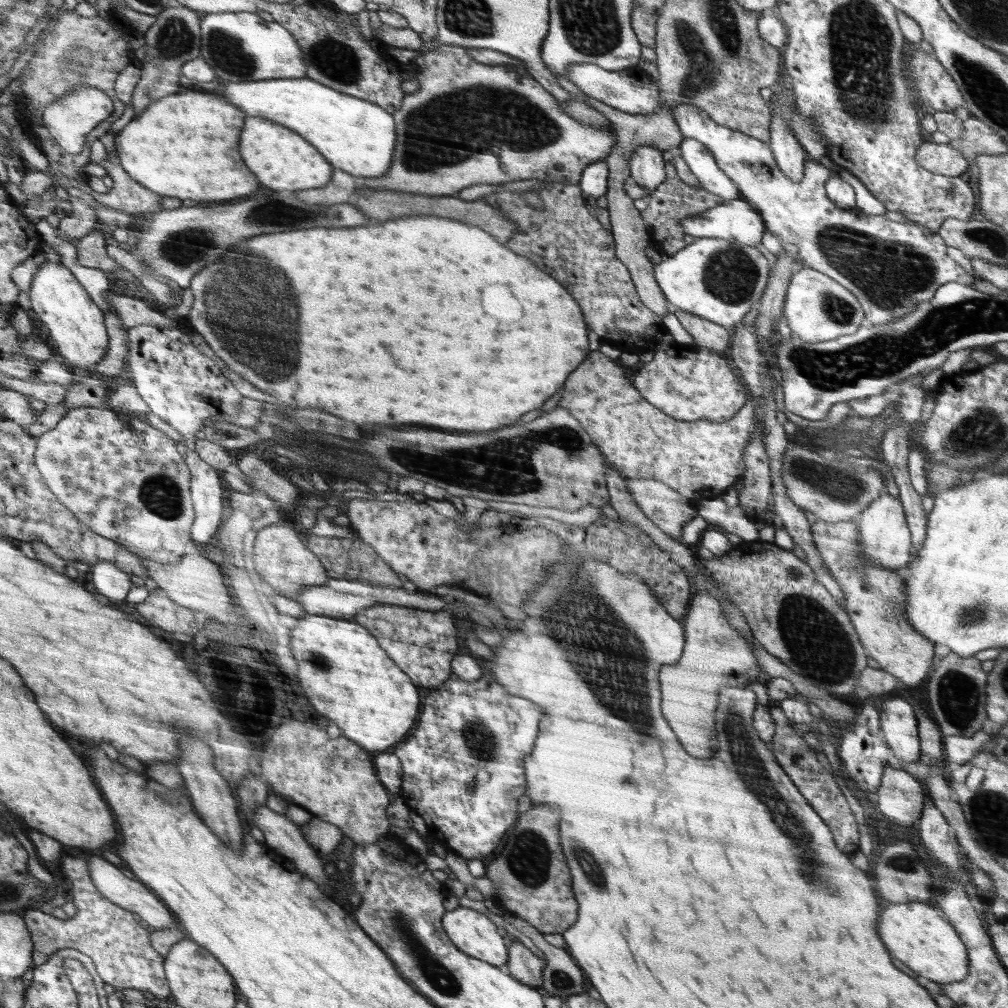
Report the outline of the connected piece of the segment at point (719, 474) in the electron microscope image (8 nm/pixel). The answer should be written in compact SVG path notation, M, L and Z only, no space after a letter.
M600 350L590 352L589 359L572 374L574 376L570 376L565 382L558 408L566 408L577 417L581 427L589 433L605 460L622 477L662 481L679 495L701 501L722 497L724 490L745 474L745 450L758 427L754 402L748 400L730 420L724 422L706 419L681 421L656 409L642 398L627 379L624 368L615 364L614 360L602 354Z

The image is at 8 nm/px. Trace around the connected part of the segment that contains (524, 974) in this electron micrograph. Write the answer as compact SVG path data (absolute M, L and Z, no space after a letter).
M513 939L509 948L509 963L506 964L510 974L524 984L541 987L543 985L543 970L545 960L534 955L520 941Z

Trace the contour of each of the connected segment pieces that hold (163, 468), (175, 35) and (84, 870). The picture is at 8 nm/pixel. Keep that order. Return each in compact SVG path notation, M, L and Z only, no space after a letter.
M85 407L71 410L60 422L59 425L51 429L39 439L37 448L37 466L41 474L47 480L50 488L56 493L56 496L84 523L89 524L98 534L106 538L118 541L125 545L134 554L141 555L143 558L156 560L164 564L178 564L189 549L193 546L193 526L197 520L197 509L193 501L193 470L187 463L168 434L162 430L154 428L147 421L139 418L132 418L127 413L120 413L114 409L104 409L95 407Z
M175 3L156 18L157 21L146 33L147 57L143 64L141 80L133 94L133 107L138 114L142 114L144 108L152 106L156 100L180 92L182 68L187 62L202 56L203 14L189 6Z
M68 858L64 870L66 879L73 885L71 893L74 894L74 905L78 909L76 915L62 920L52 914L45 914L40 909L26 911L24 914L37 943L35 965L46 964L60 951L80 950L93 958L101 977L116 989L147 990L154 994L156 999L171 1002L174 999L173 988L167 975L165 957L154 949L153 929L140 925L134 912L116 904L98 889L88 858Z

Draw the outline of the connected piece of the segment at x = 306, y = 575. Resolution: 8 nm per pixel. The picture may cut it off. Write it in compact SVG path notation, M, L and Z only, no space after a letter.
M288 520L258 530L253 550L257 580L268 583L280 595L293 598L306 587L322 586L329 579L325 565L316 553L304 546Z

